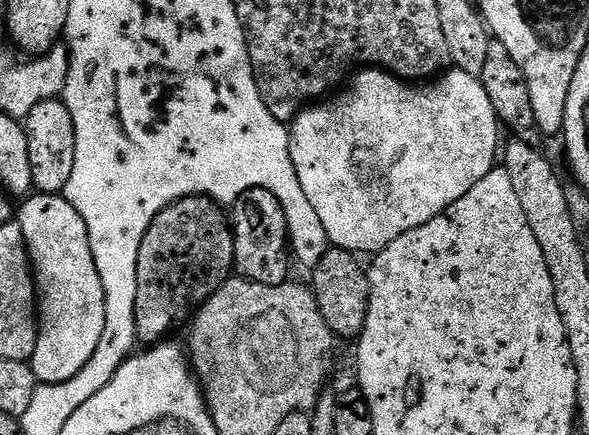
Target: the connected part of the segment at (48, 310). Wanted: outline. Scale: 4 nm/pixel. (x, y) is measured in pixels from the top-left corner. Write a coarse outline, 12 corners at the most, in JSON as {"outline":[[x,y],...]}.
{"outline":[[62,195],[17,208],[38,301],[29,364],[63,383],[104,333],[88,225]]}

